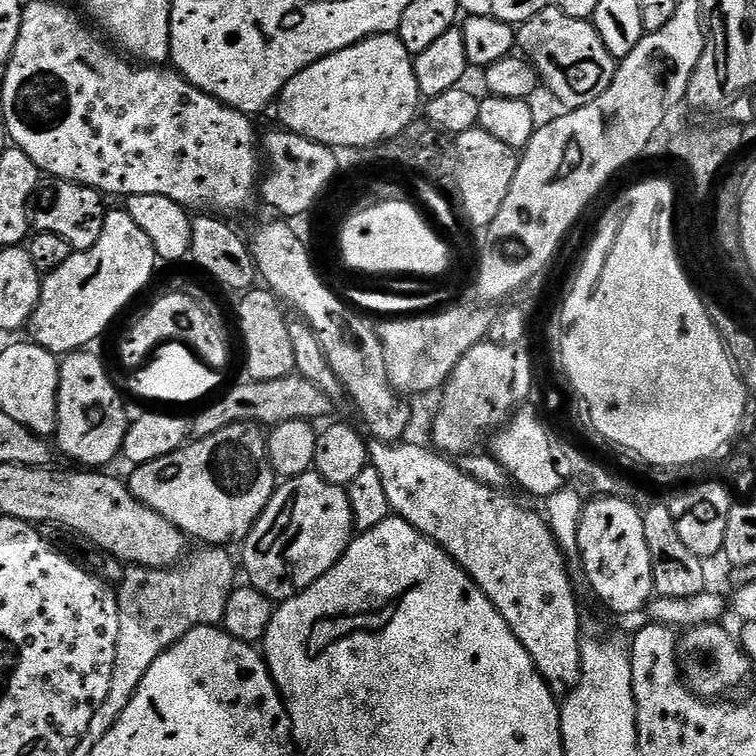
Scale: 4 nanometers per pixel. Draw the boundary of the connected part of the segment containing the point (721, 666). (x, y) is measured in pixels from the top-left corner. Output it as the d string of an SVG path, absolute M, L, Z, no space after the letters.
M723 623L707 624L687 629L678 644L678 659L685 684L705 698L724 698L727 692L740 688L748 680L754 668L753 661L748 659L740 647L739 639L724 629Z

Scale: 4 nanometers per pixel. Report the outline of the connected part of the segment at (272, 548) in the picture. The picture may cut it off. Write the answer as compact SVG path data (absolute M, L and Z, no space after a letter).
M310 471L301 476L294 476L285 479L283 483L277 487L275 494L272 496L272 500L266 506L266 510L258 519L256 524L250 530L247 540L243 541L242 548L244 548L244 564L242 560L242 568L248 571L247 583L251 587L258 589L261 594L267 596L269 600L273 602L283 602L294 598L300 592L304 592L314 582L318 582L318 578L322 578L337 564L337 562L344 557L344 552L347 550L348 545L352 543L354 539L354 514L352 513L352 507L350 506L350 498L347 491L339 484L331 484L326 482L326 478L322 478L317 472Z

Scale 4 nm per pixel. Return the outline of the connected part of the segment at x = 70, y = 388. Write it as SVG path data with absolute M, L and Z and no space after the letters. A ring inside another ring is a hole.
M92 350L70 352L60 360L60 385L58 386L58 402L56 403L56 430L54 444L72 460L77 460L77 465L88 470L100 470L111 462L115 456L119 457L124 450L124 439L128 433L130 415L124 409L124 400L120 397L118 389L112 385L104 364L92 353Z

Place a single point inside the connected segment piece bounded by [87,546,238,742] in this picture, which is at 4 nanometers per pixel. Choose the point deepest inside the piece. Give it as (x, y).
(158, 606)

